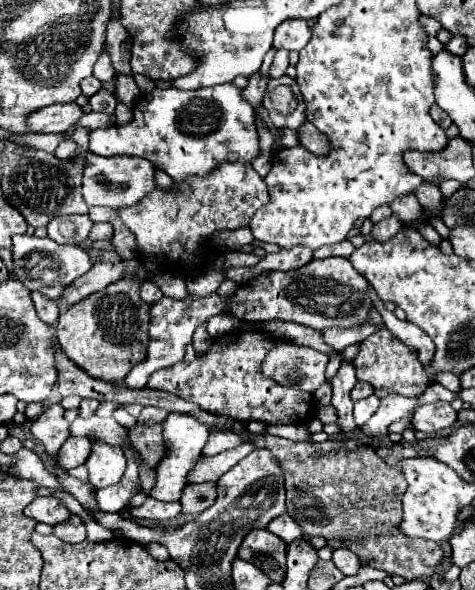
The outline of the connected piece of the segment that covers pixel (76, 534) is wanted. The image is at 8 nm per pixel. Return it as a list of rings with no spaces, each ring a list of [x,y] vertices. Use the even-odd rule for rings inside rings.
[[[71,513],[71,517],[67,521],[55,525],[53,529],[55,529],[55,535],[61,537],[65,543],[81,543],[81,541],[85,541],[85,523],[83,523],[83,519],[79,515]]]

